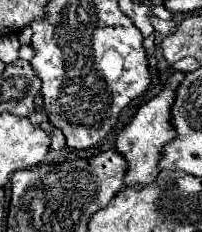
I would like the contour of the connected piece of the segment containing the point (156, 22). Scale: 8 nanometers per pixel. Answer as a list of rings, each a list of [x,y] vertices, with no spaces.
[[[150,17],[150,23],[152,23],[152,27],[154,27],[158,33],[162,33],[162,35],[172,35],[172,33],[176,31],[176,25],[174,25],[172,21],[162,21],[162,19],[158,19],[158,17]]]

